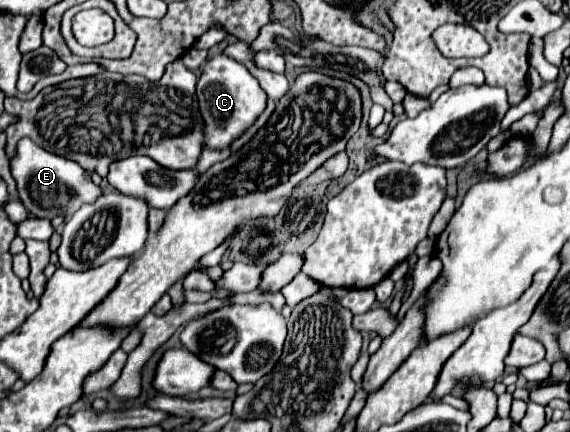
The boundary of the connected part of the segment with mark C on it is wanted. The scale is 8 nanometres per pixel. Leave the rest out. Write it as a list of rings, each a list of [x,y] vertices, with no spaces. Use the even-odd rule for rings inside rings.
[[[215,55],[207,59],[197,83],[197,99],[199,99],[199,111],[205,123],[203,147],[207,149],[229,147],[257,121],[257,117],[267,107],[267,93],[263,93],[259,81],[251,75],[251,71],[243,63],[227,55]]]

